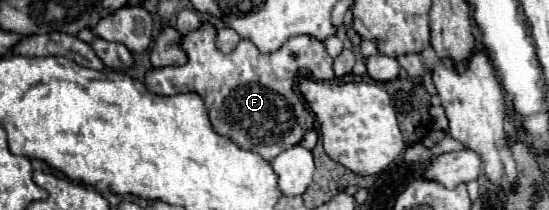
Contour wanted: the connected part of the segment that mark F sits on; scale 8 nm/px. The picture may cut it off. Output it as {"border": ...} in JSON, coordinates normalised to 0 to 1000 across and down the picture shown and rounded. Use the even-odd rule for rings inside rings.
{"border":[[[370,110],[362,138],[333,167],[330,233],[341,262],[341,300],[333,319],[297,319],[268,348],[268,414],[286,452],[315,452],[355,433],[370,462],[373,510],[381,529],[384,595],[395,633],[421,652],[432,690],[541,690],[556,624],[570,605],[574,557],[559,519],[552,462],[537,443],[537,395],[545,357],[563,357],[577,386],[603,386],[607,357],[607,281],[599,271],[592,214],[563,167],[530,176],[512,233],[497,252],[475,252],[457,195],[439,186],[421,252],[403,252],[395,233],[395,129],[384,110]]]}

